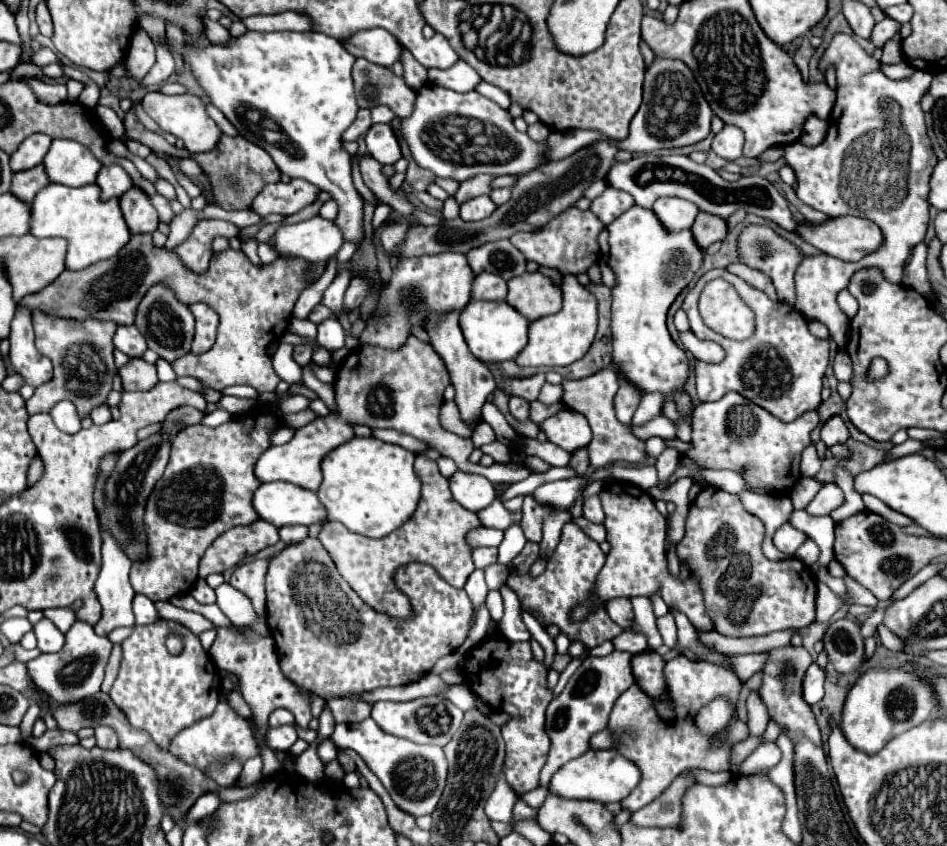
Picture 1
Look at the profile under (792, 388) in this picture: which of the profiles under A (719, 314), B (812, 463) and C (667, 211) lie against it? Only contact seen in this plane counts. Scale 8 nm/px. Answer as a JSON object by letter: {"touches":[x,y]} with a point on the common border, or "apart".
{"A":{"touches":[740,298]},"B":"apart","C":"apart"}

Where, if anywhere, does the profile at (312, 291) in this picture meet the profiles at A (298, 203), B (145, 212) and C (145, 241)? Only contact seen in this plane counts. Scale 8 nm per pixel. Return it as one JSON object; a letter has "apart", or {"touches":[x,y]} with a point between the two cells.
{"A":"apart","B":"apart","C":{"touches":[297,299]}}

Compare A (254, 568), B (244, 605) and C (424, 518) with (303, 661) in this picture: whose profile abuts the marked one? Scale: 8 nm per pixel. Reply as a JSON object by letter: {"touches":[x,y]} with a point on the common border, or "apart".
{"A":{"touches":[264,586]},"B":{"touches":[267,625]},"C":{"touches":[395,580]}}

